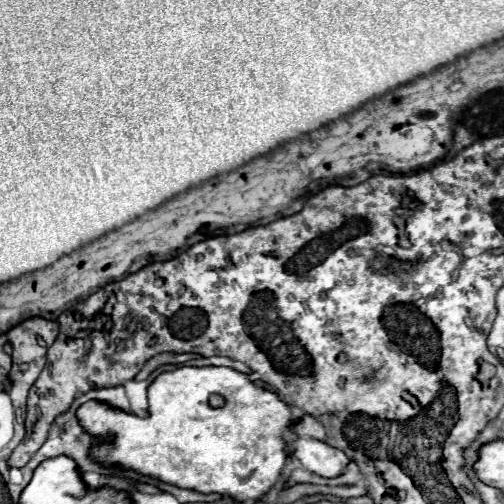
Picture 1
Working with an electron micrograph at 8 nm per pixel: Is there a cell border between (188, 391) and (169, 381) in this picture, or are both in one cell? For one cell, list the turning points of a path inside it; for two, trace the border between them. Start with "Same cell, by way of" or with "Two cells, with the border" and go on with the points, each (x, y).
Same cell, by way of (183, 381)

